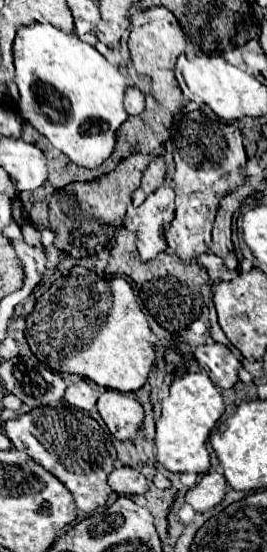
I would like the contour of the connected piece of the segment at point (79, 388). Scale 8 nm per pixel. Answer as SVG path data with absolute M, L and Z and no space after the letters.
M78 379L78 381L72 381L68 385L64 399L72 407L78 407L82 411L92 411L96 407L96 401L98 401L98 391L94 387L90 387L88 381Z

